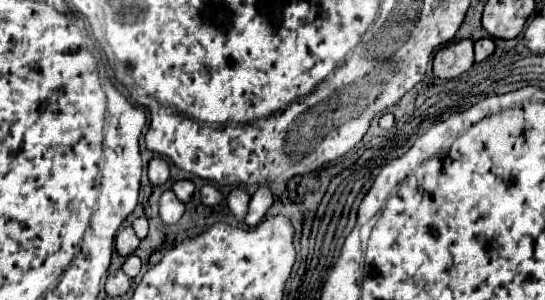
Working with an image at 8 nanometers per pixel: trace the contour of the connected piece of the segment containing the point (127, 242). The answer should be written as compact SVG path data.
M124 227L116 237L116 251L118 251L120 257L128 257L128 255L132 255L136 251L138 243L140 243L140 239L136 237L134 229L132 227Z

